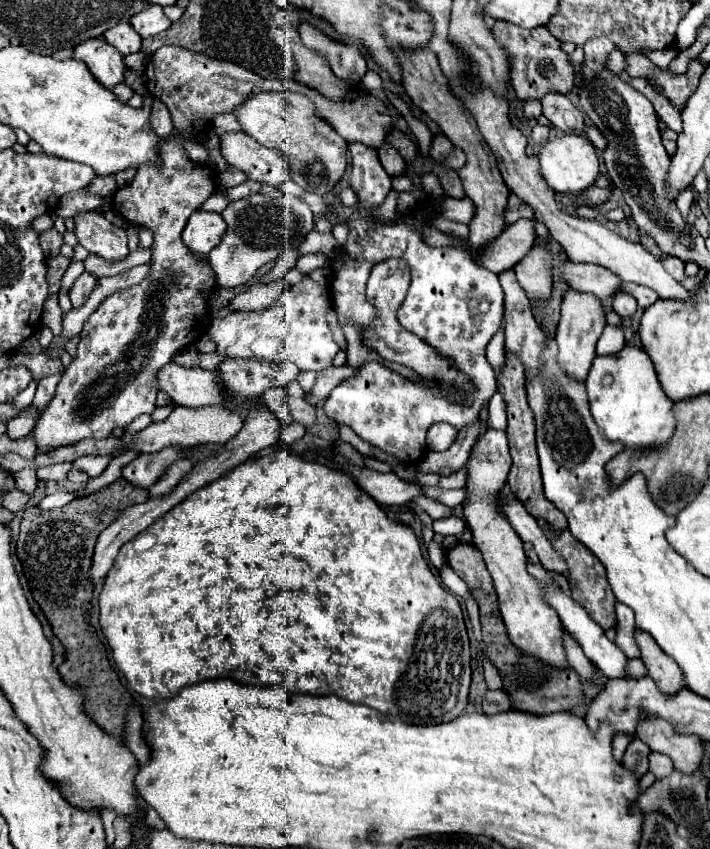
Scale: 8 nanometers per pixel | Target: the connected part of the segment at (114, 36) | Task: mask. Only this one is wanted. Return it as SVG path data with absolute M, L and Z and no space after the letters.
M120 22L114 28L110 28L104 34L104 40L108 44L112 44L122 56L132 54L132 52L140 52L140 46L142 46L142 38L134 32L134 28L128 22Z

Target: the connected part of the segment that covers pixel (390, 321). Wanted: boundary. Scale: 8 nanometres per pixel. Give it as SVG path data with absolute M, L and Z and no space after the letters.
M392 258L392 260L380 262L380 264L376 264L376 268L372 268L372 274L370 274L370 280L368 280L368 286L366 286L366 300L376 308L376 318L364 330L362 344L368 350L376 352L384 362L398 362L398 364L404 364L404 366L412 368L420 376L428 376L428 378L440 380L444 384L456 384L462 390L474 390L472 380L468 380L468 376L460 374L452 366L450 360L440 356L432 346L422 342L418 336L412 336L408 330L404 330L398 324L396 310L400 308L408 288L410 288L410 272L408 272L408 266L404 264L404 260L394 260Z

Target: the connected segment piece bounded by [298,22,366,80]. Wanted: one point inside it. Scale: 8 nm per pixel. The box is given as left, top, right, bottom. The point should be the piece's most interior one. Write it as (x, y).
(346, 62)

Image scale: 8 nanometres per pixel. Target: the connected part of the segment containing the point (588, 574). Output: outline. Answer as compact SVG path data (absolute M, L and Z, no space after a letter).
M540 522L538 524L542 526L544 534L552 540L552 546L556 548L556 552L568 562L570 566L570 592L572 592L572 598L592 616L592 620L596 620L596 624L600 624L600 628L608 630L612 626L616 626L616 612L614 612L614 594L610 590L610 584L606 580L606 570L602 566L602 562L584 546L580 544L568 530L560 532L558 536L552 536L550 528L546 526L546 522Z

